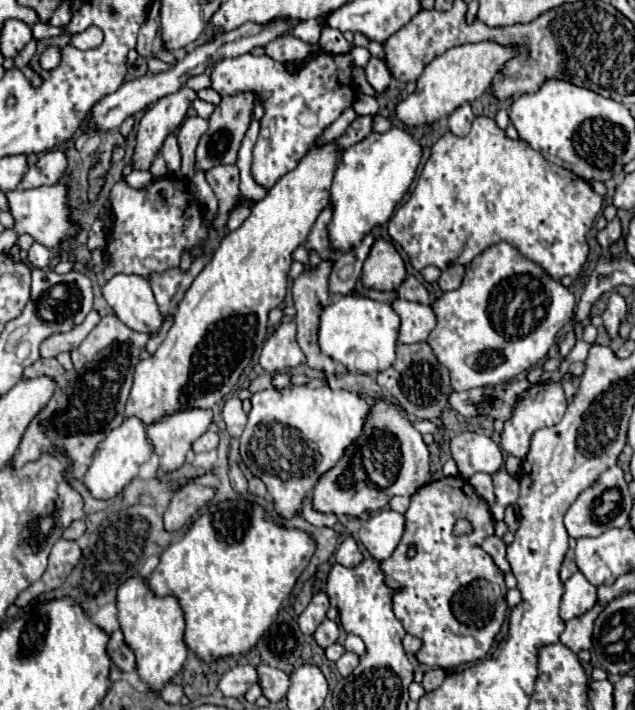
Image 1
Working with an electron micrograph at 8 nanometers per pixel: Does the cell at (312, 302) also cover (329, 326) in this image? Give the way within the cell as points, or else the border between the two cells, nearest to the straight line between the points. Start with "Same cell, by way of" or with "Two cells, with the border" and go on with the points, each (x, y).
Two cells, with the border (334, 298), (331, 304), (326, 306), (320, 314), (318, 344), (322, 354), (328, 355), (329, 360), (338, 364), (338, 366)

